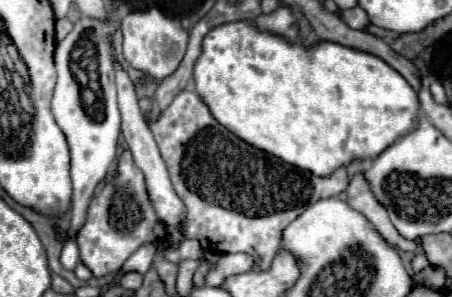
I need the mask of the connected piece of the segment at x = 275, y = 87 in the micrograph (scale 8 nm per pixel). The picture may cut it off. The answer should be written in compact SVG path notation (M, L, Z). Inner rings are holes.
M231 22L211 30L203 40L203 52L195 64L193 80L197 94L227 130L247 144L315 176L331 176L353 160L377 158L399 136L415 130L421 108L411 84L381 58L347 50L333 42L317 42L309 48L289 44L283 38L255 30L251 22Z

